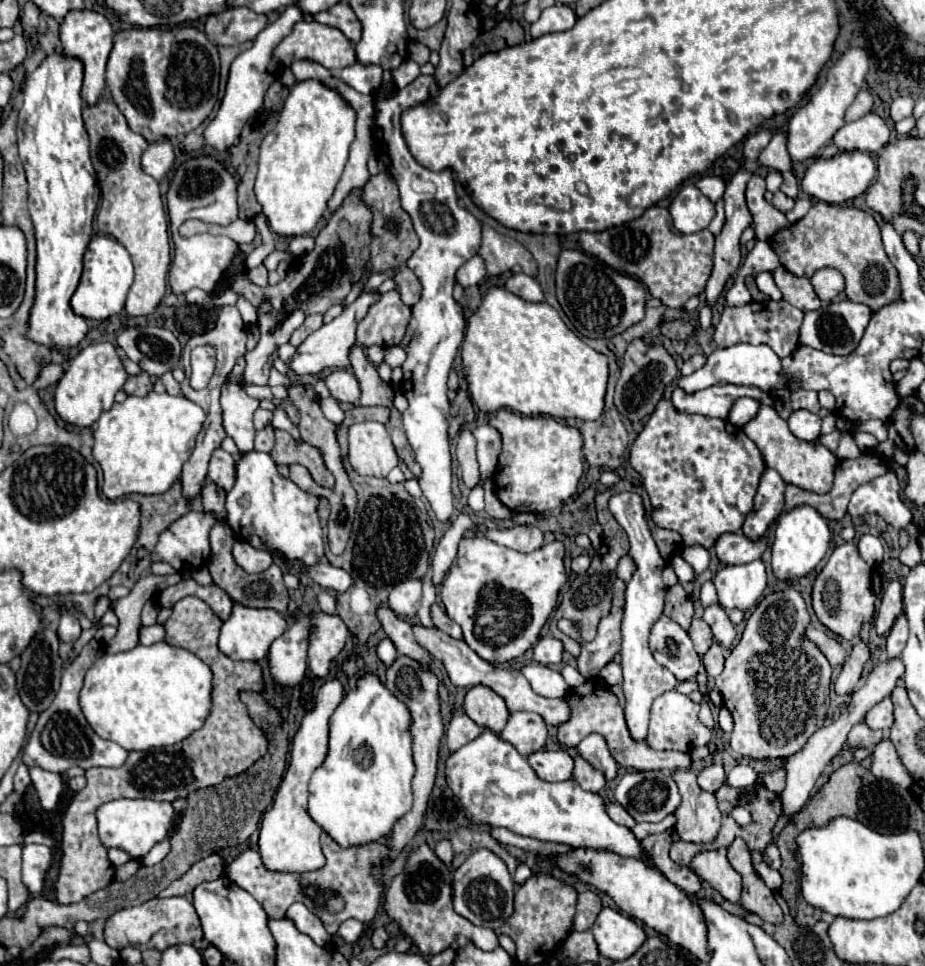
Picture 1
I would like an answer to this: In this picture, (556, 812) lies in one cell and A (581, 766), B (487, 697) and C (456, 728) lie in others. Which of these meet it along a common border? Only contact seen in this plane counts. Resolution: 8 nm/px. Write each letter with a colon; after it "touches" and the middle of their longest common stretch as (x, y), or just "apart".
A: touches (585, 789)
B: touches (492, 731)
C: touches (467, 743)

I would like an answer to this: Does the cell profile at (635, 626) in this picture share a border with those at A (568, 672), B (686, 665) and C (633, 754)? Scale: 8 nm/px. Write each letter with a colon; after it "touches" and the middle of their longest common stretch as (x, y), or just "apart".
A: apart
B: touches (654, 656)
C: touches (627, 727)

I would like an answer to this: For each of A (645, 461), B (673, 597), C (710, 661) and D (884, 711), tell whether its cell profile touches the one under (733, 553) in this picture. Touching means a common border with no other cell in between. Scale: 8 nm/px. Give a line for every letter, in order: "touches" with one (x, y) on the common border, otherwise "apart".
A: touches (725, 533)
B: apart
C: apart
D: apart

